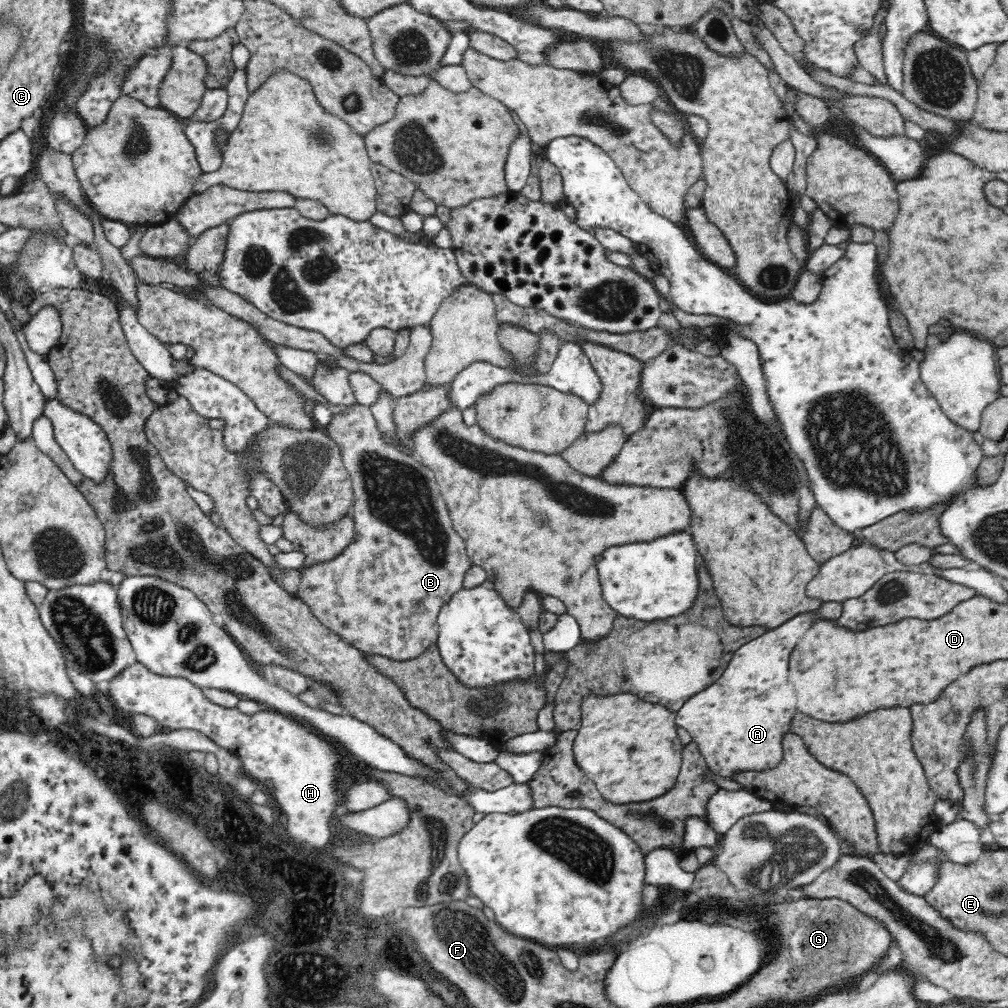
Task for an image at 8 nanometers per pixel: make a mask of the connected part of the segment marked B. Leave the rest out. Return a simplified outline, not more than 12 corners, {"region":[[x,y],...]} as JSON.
{"region":[[369,408],[320,429],[356,534],[298,597],[366,656],[406,662],[470,557],[434,475]]}

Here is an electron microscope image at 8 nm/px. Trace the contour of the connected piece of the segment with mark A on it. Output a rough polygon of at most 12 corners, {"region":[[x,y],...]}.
{"region":[[813,614],[734,654],[676,714],[724,783],[784,764]]}

